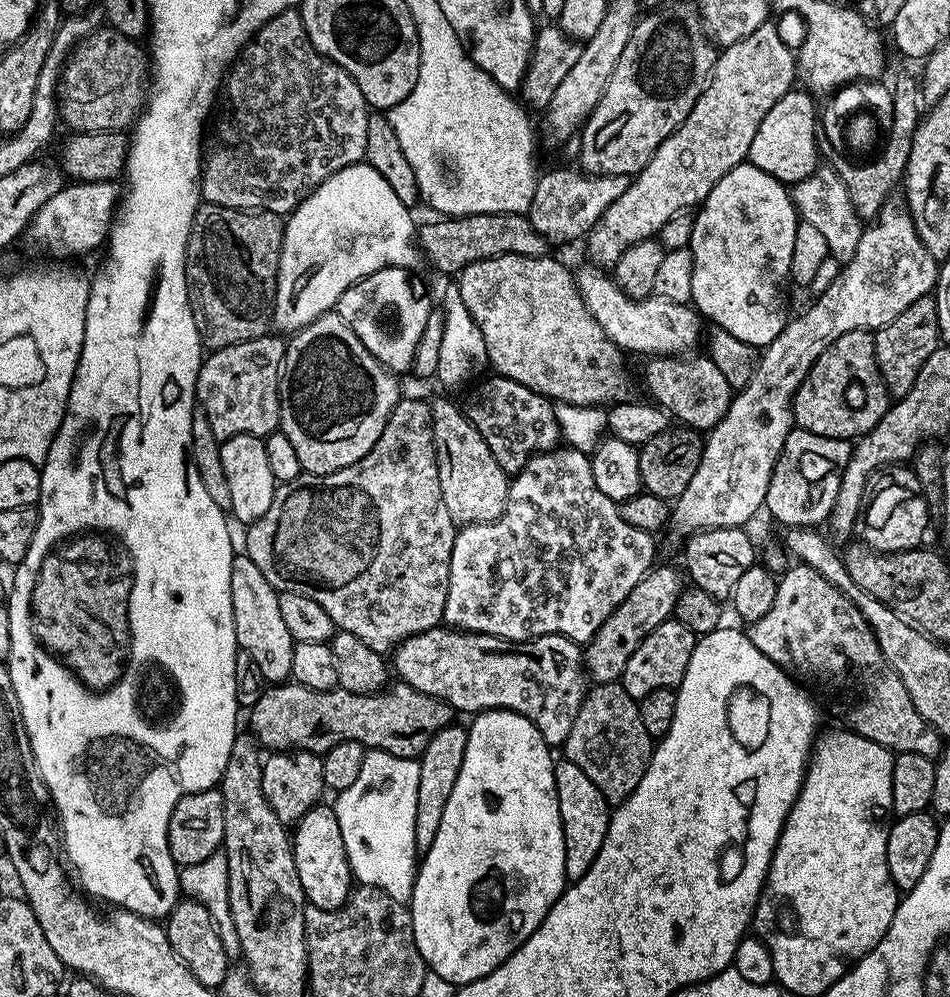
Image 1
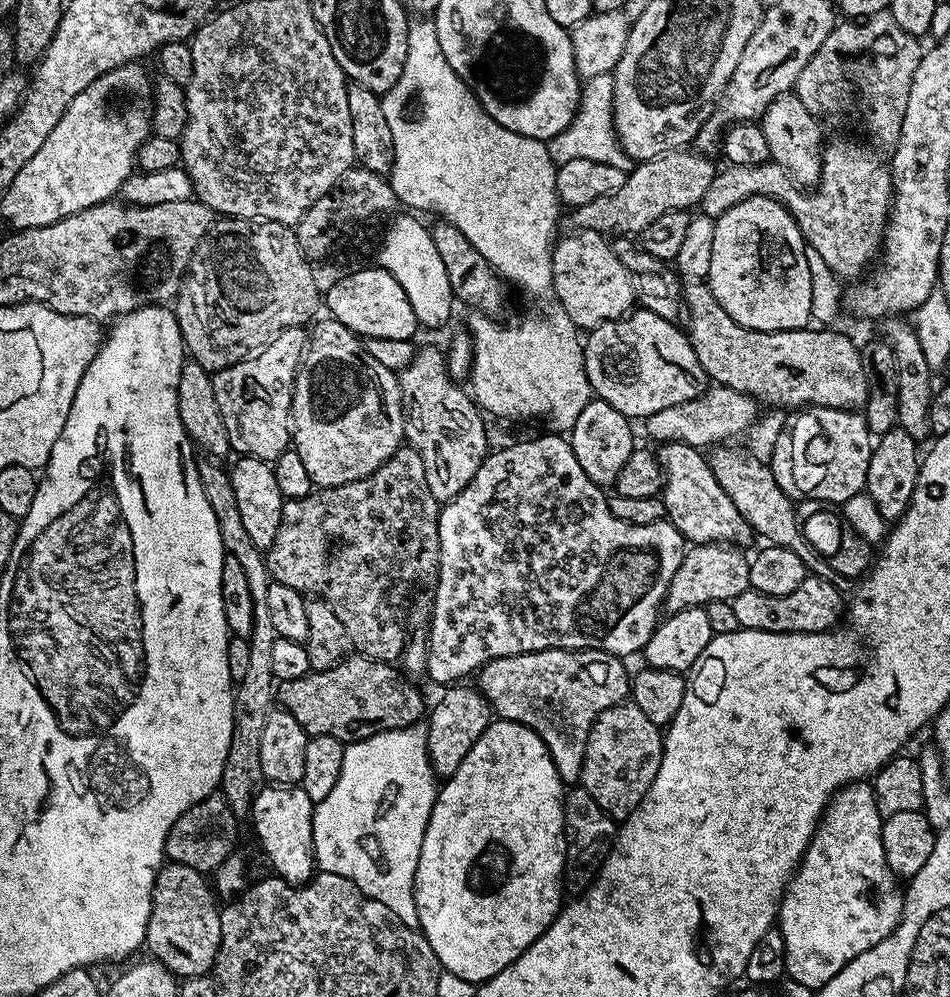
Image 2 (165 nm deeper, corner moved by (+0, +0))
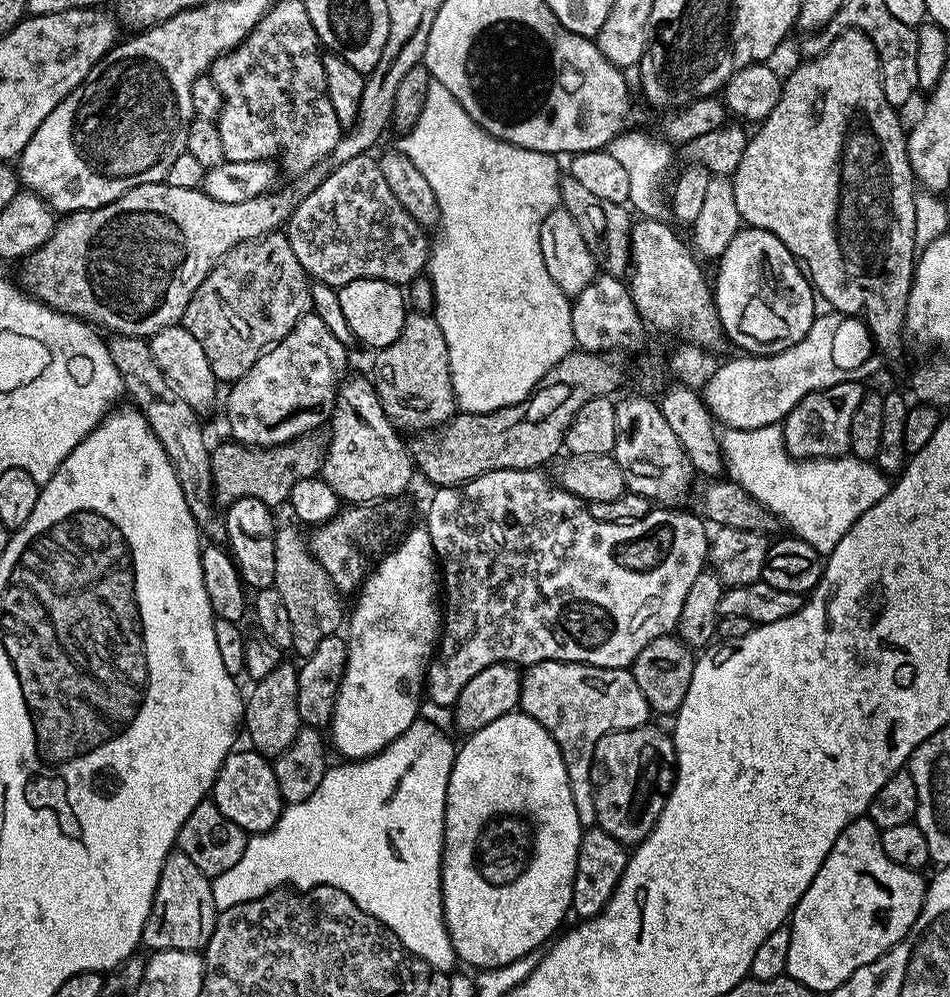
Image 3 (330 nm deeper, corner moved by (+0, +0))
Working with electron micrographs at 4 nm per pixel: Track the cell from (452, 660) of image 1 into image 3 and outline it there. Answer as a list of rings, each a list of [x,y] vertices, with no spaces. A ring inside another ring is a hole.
[[[547,660],[529,664],[520,677],[520,707],[558,742],[566,762],[566,778],[570,778],[570,794],[574,794],[574,810],[578,810],[581,829],[596,824],[594,798],[594,761],[596,743],[608,732],[621,732],[649,723],[650,709],[638,682],[628,668],[599,668],[565,660]]]

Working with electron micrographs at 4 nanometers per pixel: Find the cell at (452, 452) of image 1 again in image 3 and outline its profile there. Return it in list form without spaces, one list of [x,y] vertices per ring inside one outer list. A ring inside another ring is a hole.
[[[424,310],[409,311],[404,317],[402,334],[398,334],[390,346],[379,349],[375,356],[376,393],[380,405],[393,424],[401,429],[413,428],[411,431],[419,434],[439,428],[457,415],[450,354],[446,337],[442,335],[442,326],[438,326],[435,315]]]

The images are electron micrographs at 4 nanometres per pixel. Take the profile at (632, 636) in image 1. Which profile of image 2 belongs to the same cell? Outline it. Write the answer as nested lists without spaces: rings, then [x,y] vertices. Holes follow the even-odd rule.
[[[694,544],[685,551],[678,570],[674,570],[674,578],[670,578],[668,592],[664,596],[663,607],[669,613],[680,612],[683,608],[699,608],[710,602],[719,600],[732,601],[742,594],[750,582],[750,570],[748,569],[749,557],[743,556],[741,549],[727,544]]]

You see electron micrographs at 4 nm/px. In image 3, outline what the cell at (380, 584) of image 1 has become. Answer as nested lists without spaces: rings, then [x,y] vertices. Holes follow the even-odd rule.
[[[396,498],[379,501],[373,505],[354,504],[341,507],[335,516],[324,524],[315,525],[307,537],[308,549],[318,558],[322,570],[330,574],[333,586],[341,594],[355,593],[364,583],[374,561],[383,556],[408,531],[408,508]]]

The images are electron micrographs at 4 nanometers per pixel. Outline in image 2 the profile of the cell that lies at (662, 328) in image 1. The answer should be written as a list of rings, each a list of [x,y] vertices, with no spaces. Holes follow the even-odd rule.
[[[572,230],[567,234],[555,241],[552,250],[552,291],[554,300],[560,303],[557,305],[580,330],[591,330],[608,320],[627,316],[637,303],[634,277],[614,254],[605,233]]]

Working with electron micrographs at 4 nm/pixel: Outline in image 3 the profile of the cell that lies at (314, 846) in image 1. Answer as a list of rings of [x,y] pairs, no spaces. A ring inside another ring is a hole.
[[[255,750],[247,751],[229,752],[218,770],[216,781],[212,784],[210,799],[218,806],[218,810],[222,810],[222,814],[226,814],[226,818],[230,818],[230,822],[244,829],[245,833],[269,832],[278,822],[286,805],[280,797],[273,761]]]

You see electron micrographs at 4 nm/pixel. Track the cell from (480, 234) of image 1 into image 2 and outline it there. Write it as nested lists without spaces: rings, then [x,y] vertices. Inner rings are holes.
[[[669,150],[653,160],[639,161],[614,194],[602,194],[602,198],[594,198],[594,202],[586,202],[586,206],[571,209],[567,213],[567,227],[605,234],[613,232],[613,237],[628,238],[646,230],[646,226],[662,214],[695,209],[718,171],[717,165],[712,165],[704,156],[707,155],[696,150]]]

